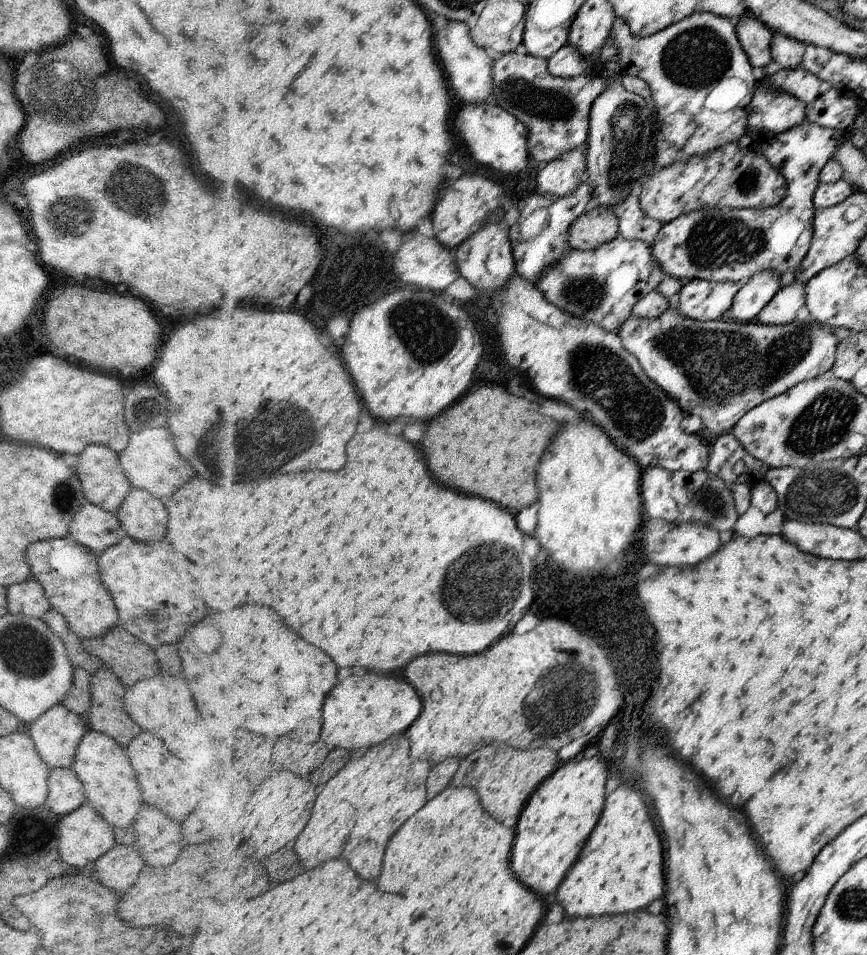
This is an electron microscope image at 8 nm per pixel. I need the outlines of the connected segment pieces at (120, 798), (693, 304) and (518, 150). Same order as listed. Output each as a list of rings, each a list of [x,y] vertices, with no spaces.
[[[88,729],[78,744],[71,767],[84,788],[85,801],[110,827],[129,827],[136,821],[144,804],[134,768],[130,765],[125,749],[108,734]]]
[[[693,279],[684,281],[681,292],[675,297],[675,308],[688,319],[712,321],[726,318],[736,294],[743,282],[708,281]]]
[[[484,102],[483,104],[466,103],[464,110],[458,118],[458,130],[462,138],[466,140],[470,154],[480,164],[500,170],[518,174],[524,172],[532,160],[530,152],[530,130],[514,114],[507,112],[505,108],[497,106],[496,103]]]

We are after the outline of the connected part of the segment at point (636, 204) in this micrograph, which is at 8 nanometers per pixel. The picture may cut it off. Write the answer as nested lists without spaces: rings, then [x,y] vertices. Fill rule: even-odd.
[[[630,195],[615,210],[619,221],[619,236],[627,240],[640,240],[654,244],[663,227],[660,222],[649,218],[640,206],[639,195]]]

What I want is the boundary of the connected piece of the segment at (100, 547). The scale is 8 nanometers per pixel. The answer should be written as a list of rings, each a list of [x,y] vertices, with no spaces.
[[[90,502],[82,505],[74,515],[69,530],[69,538],[97,554],[118,544],[124,536],[117,515]]]

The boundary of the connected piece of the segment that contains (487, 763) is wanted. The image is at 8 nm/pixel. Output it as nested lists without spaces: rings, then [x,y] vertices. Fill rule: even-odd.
[[[490,743],[463,758],[454,787],[471,787],[482,798],[483,807],[498,820],[515,820],[526,807],[530,794],[560,766],[557,752],[549,747],[516,749],[506,743]]]

